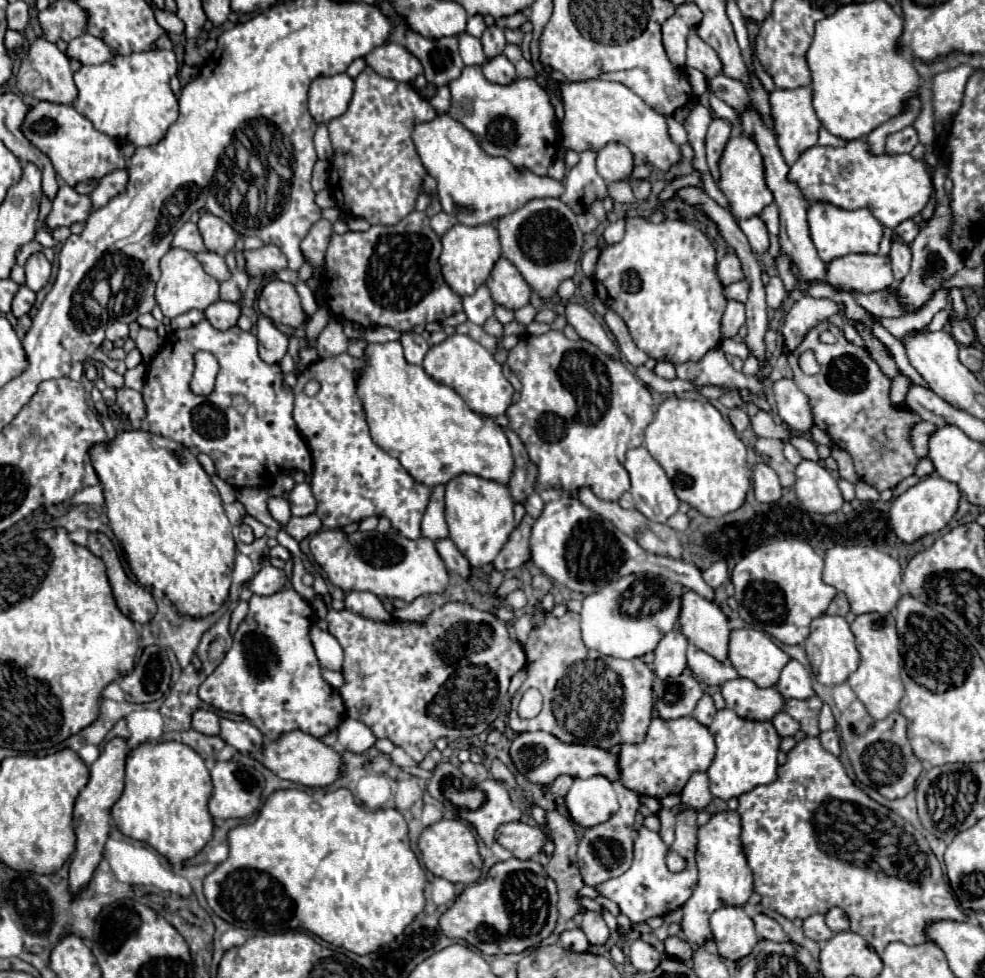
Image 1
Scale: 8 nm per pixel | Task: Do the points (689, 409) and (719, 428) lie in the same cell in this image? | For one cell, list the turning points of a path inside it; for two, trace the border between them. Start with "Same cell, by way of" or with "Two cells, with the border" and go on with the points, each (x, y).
Same cell, by way of (702, 423)

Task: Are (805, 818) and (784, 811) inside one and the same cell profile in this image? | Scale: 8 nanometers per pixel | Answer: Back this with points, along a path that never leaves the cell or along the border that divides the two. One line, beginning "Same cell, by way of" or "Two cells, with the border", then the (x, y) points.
Same cell, by way of (791, 808)

